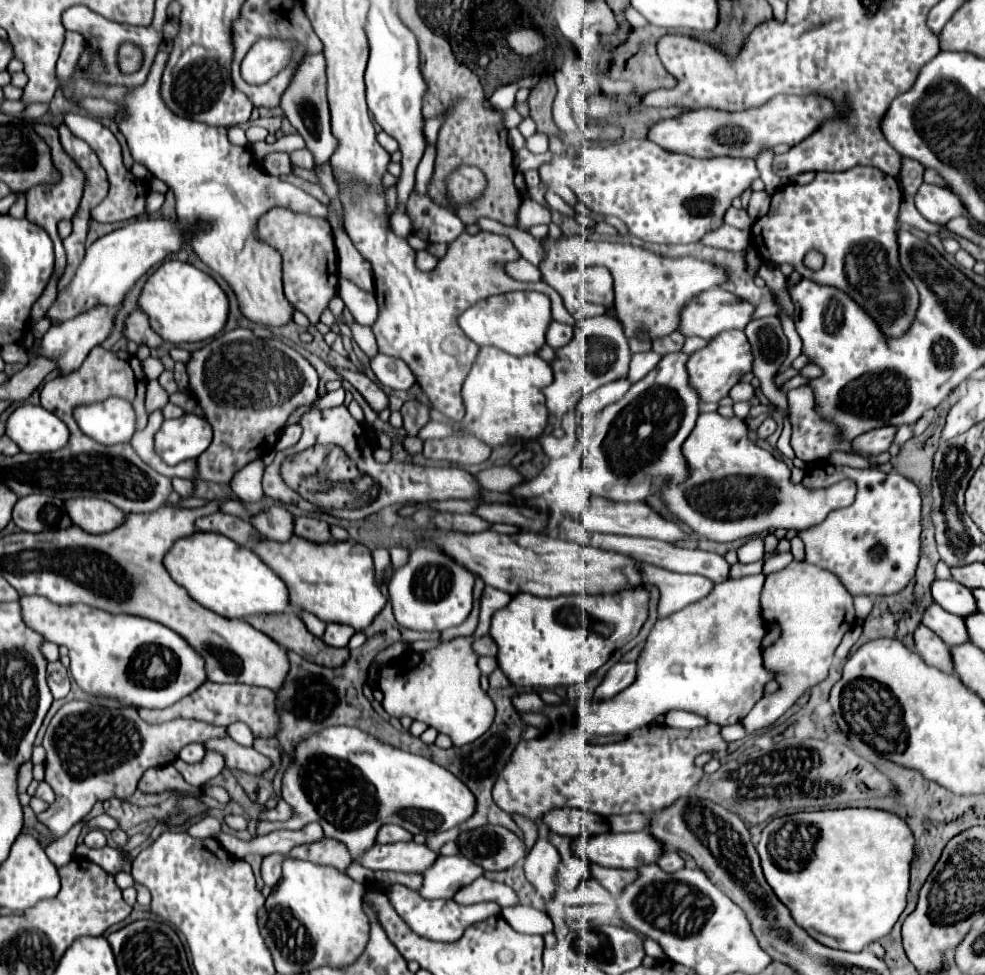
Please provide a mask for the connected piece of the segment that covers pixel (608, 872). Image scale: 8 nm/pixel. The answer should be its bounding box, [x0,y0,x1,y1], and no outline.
[590,863,638,897]

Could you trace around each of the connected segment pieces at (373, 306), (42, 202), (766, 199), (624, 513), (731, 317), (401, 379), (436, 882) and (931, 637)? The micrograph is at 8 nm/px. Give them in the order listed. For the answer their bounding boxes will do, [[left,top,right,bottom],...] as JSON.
[[338,277,378,327],[26,125,84,279],[748,191,770,219],[580,497,684,543],[678,289,754,341],[370,355,416,391],[418,855,484,899],[914,625,954,673]]

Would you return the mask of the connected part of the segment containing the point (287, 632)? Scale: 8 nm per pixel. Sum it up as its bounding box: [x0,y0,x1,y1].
[248,613,350,669]

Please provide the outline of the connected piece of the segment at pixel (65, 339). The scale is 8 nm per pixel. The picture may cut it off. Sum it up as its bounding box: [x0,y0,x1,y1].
[38,303,122,373]

